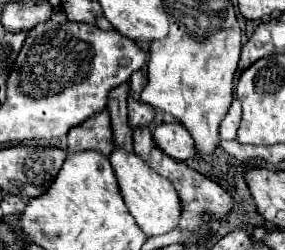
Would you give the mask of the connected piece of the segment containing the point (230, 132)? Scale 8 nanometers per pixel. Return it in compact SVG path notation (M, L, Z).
M233 99L225 119L221 121L219 137L221 139L235 139L237 137L237 129L239 129L239 121L241 121L241 103L239 103L239 99Z

